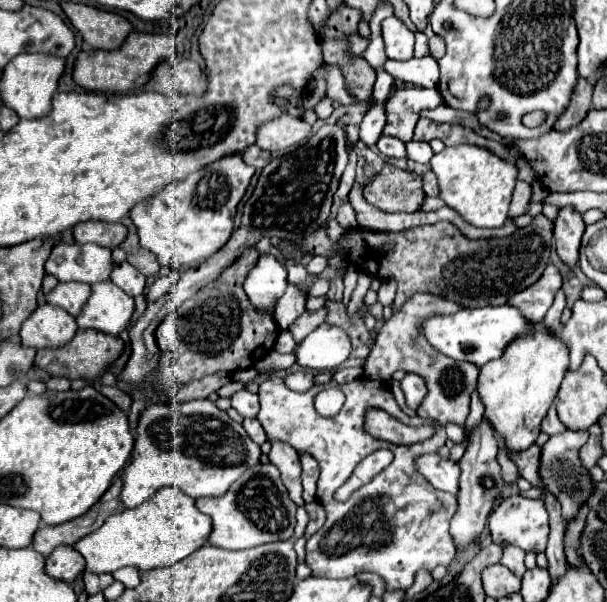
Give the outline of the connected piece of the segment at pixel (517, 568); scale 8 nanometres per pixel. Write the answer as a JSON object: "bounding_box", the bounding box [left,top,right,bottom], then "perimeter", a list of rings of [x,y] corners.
{"bounding_box":[501,544,525,576],"perimeter":[[[501,544],[501,548],[503,548],[503,556],[501,556],[501,564],[503,566],[507,566],[511,572],[515,572],[517,576],[523,576],[525,574],[525,564],[523,564],[523,560],[525,560],[525,552],[521,550],[521,548],[517,548],[517,546],[513,546],[513,544]]]}

